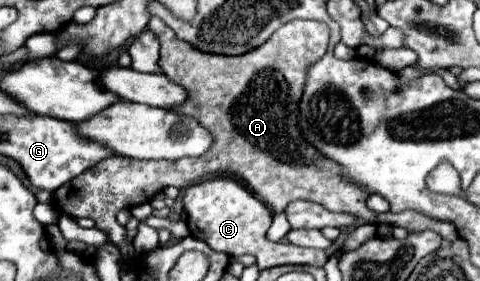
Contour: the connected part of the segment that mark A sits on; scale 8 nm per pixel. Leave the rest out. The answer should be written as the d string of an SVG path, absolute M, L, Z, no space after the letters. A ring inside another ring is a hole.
M157 16L151 18L149 28L161 42L159 66L163 74L169 80L175 80L181 88L187 88L185 104L169 110L181 112L181 116L195 116L195 120L215 136L215 144L201 158L133 160L111 156L57 188L51 200L53 210L59 214L95 220L97 228L109 232L111 242L119 246L126 262L131 263L137 253L132 242L125 240L125 228L119 226L115 214L123 208L133 208L133 204L143 204L147 198L155 198L167 186L187 188L211 174L231 174L243 180L247 188L273 210L273 214L283 212L293 200L311 200L331 212L347 212L373 224L387 220L389 224L407 230L435 230L451 242L459 236L455 228L447 228L443 222L431 220L419 212L371 212L365 206L369 194L353 184L345 184L339 176L339 168L315 152L313 146L303 142L297 130L297 102L303 92L307 68L325 54L329 40L327 26L315 20L293 20L281 26L267 44L243 56L197 52L179 40Z

